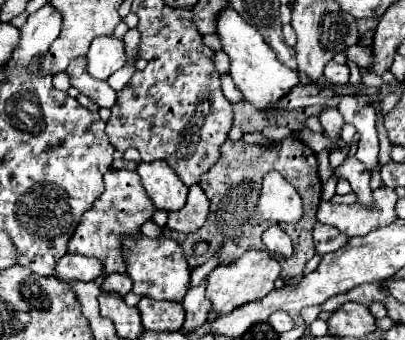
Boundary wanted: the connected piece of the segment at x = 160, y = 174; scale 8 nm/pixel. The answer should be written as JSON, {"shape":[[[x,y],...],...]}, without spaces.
{"shape":[[[141,162],[137,174],[157,208],[179,210],[187,200],[187,186],[167,162]]]}

